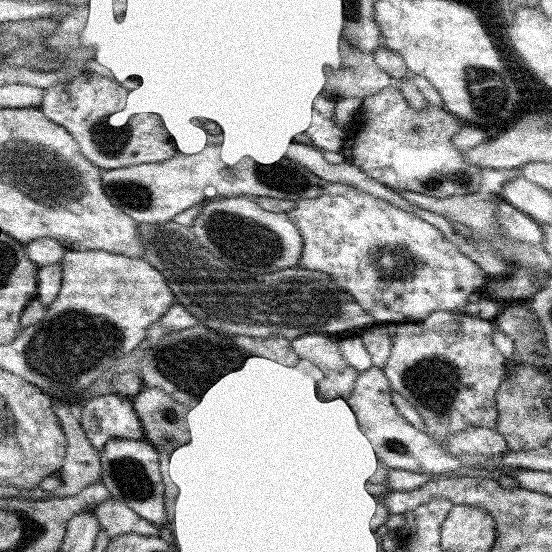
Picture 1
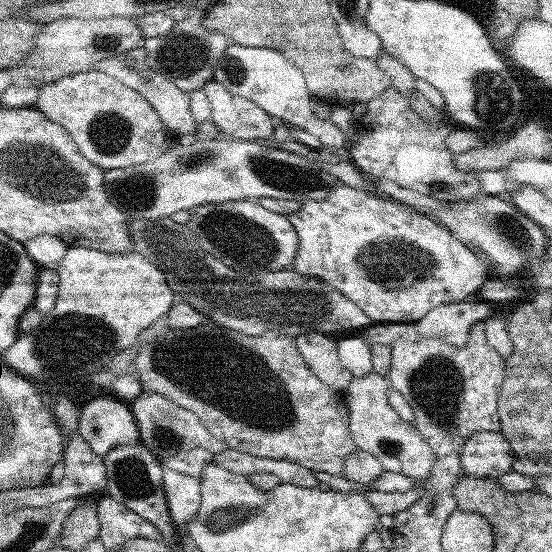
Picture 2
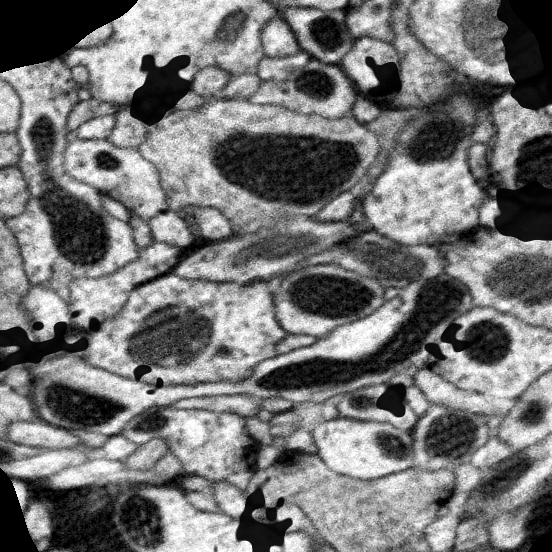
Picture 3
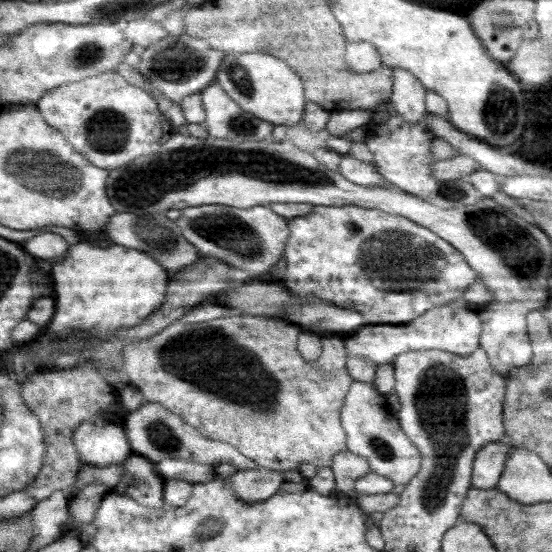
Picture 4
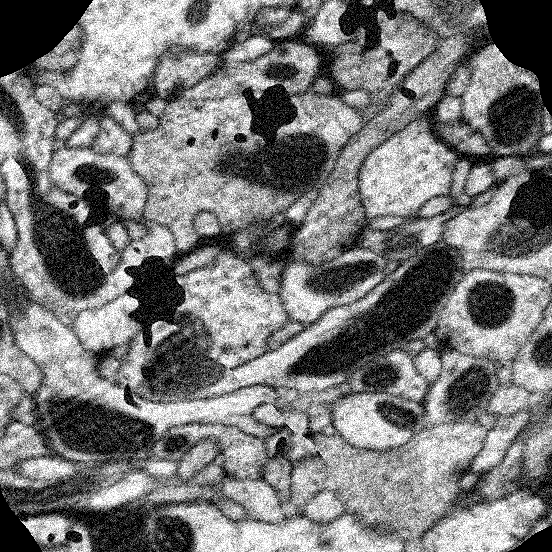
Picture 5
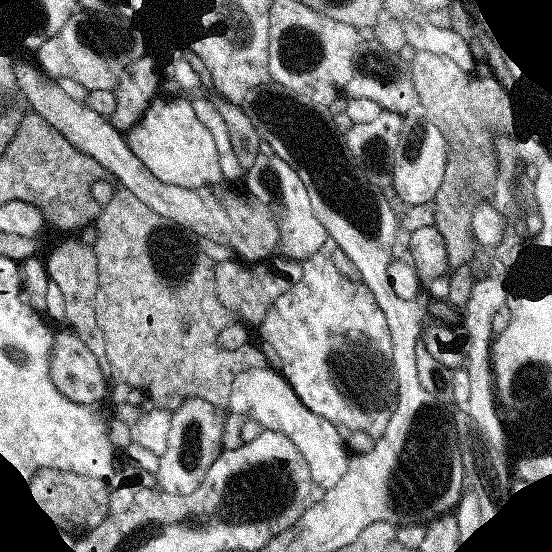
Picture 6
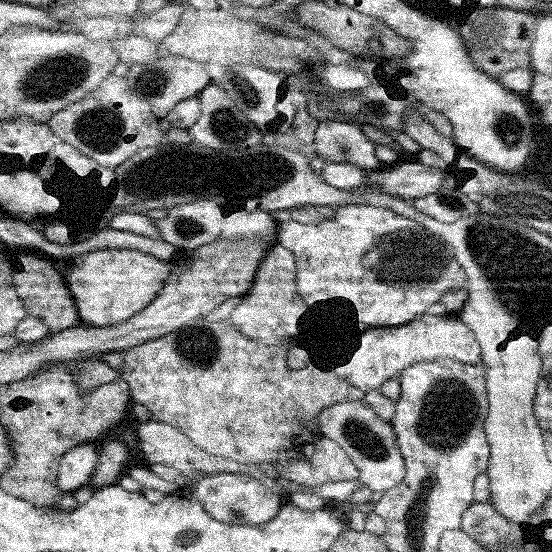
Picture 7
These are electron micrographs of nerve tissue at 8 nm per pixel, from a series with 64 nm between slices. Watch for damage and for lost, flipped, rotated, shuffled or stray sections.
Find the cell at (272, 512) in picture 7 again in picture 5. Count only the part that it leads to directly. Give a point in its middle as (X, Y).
(179, 71)

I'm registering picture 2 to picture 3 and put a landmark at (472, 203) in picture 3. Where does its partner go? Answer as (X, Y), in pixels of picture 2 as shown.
(67, 265)

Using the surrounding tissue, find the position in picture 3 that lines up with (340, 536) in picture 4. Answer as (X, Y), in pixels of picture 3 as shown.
(114, 63)

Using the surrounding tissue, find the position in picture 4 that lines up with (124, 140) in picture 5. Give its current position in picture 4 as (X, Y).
(332, 460)

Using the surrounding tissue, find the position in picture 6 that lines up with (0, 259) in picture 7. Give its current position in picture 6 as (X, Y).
(135, 38)

